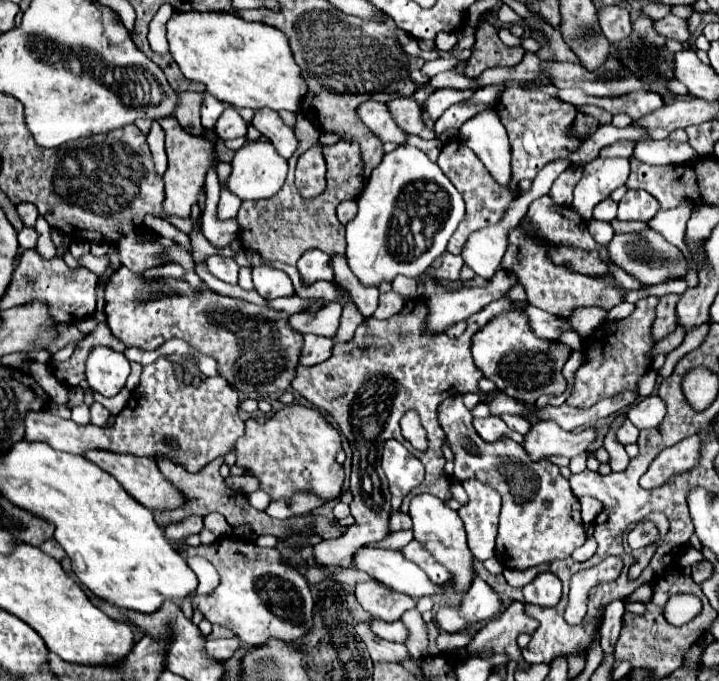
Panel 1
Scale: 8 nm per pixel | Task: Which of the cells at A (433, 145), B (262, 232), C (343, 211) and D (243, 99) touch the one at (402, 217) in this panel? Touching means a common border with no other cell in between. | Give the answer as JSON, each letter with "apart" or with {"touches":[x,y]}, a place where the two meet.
{"A":{"touches":[422,151]},"B":{"touches":[345,240]},"C":{"touches":[356,212]},"D":"apart"}

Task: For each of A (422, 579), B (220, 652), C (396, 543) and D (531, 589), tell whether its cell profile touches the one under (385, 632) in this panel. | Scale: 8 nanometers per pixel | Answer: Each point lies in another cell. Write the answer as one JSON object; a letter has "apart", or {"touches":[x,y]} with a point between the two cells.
{"A":"apart","B":"apart","C":"apart","D":"apart"}

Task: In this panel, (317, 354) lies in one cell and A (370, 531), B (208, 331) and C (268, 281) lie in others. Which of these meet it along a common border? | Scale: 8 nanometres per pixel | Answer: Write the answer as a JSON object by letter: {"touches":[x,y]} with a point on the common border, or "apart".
{"A":{"touches":[320,362]},"B":{"touches":[301,349]},"C":"apart"}

